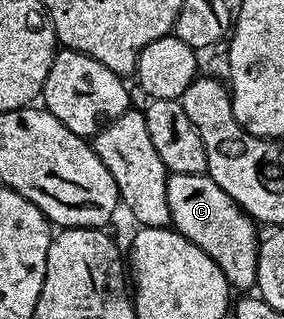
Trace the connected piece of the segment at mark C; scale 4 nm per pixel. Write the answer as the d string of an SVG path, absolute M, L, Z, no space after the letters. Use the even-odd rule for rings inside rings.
M169 173L166 183L166 199L170 203L171 228L182 234L190 243L202 247L226 275L233 290L252 291L256 289L258 275L258 251L261 238L256 237L257 222L241 209L230 195L207 173L182 175Z

